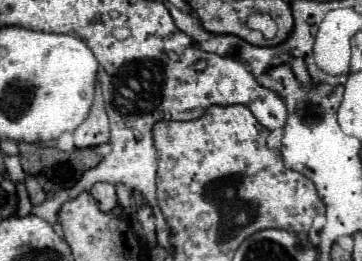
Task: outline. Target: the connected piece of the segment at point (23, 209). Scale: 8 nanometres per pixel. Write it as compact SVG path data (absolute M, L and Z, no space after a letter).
M17 184L16 188L17 188L17 195L19 198L18 210L16 214L18 216L26 216L31 213L33 206L30 202L25 184Z

